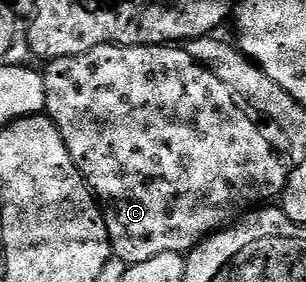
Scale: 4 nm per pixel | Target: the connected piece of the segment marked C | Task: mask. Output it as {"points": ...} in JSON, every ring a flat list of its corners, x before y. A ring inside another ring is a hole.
{"points":[[108,43,91,49,87,53,59,57,52,60,46,67,49,68,44,68,43,71,45,77,44,114,48,115,50,121,59,129,79,173,85,178,85,184,100,200,99,206,109,230,109,244,113,247,113,254,118,255,123,262,132,265,151,261,151,257,159,257,159,253,185,255,192,251,202,239,212,235,214,231,222,230,230,221,244,216,258,204,265,205,276,200,285,190,285,183,289,180,287,166,285,167,284,161,273,152,268,137,253,124,254,116,233,96,231,89,227,89,227,85,223,85,223,81,215,77,215,73,211,73,203,65,195,62,184,46,121,47,118,43]]}

